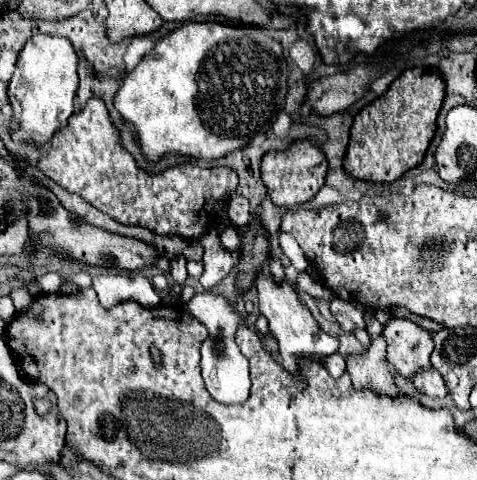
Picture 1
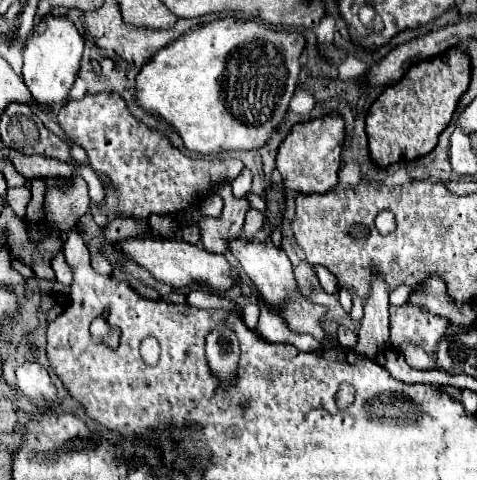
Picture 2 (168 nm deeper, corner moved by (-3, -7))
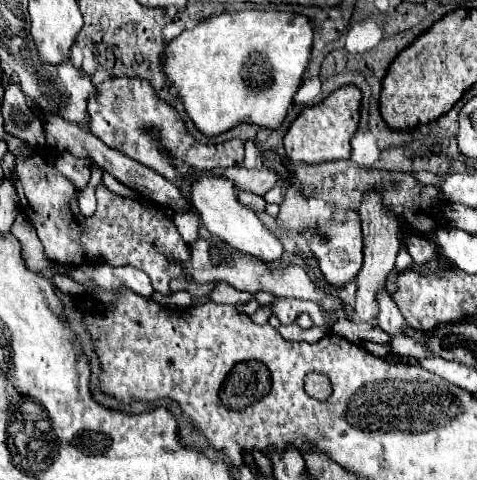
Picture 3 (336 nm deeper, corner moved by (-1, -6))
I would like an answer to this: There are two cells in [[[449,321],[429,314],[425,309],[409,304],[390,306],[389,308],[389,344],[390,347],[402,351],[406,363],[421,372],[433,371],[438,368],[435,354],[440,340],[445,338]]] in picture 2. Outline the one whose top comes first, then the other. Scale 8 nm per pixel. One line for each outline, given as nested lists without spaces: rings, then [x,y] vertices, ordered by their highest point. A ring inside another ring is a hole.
[[[409,304],[389,308],[389,344],[397,350],[413,344],[435,356],[440,340],[445,338],[449,321]]]
[[[413,344],[404,345],[402,355],[410,367],[421,372],[433,371],[438,368],[435,356],[425,354],[424,350]]]

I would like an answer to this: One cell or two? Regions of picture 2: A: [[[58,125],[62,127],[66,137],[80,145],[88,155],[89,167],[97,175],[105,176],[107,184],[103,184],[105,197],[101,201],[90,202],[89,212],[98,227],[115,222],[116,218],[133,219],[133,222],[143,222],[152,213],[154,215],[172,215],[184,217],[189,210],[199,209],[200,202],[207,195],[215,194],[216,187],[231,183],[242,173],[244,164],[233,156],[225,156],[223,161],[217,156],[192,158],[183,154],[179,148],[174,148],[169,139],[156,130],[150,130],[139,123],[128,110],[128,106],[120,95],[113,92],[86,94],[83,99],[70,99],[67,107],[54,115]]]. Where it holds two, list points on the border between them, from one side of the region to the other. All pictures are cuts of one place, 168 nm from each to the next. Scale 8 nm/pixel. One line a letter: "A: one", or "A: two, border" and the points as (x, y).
A: one

